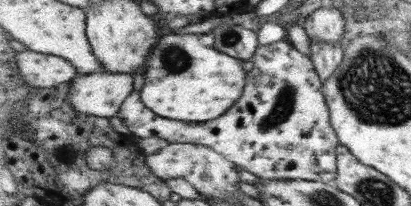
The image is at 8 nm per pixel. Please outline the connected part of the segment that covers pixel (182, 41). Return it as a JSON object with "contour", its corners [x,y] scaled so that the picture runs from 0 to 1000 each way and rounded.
{"contour":[[[445,160],[394,170],[363,267],[363,316],[350,335],[348,505],[384,563],[450,592],[506,592],[535,573],[550,534],[574,510],[596,456],[606,354],[589,335],[591,291],[574,286],[526,228],[487,218],[487,165]]]}

